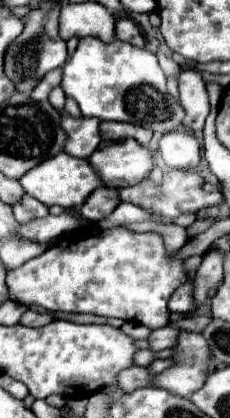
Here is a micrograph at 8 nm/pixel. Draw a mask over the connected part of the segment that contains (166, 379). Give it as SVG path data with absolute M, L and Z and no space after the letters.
M182 331L174 345L174 367L154 375L152 385L166 389L178 397L190 397L200 389L210 373L210 349L202 333Z

